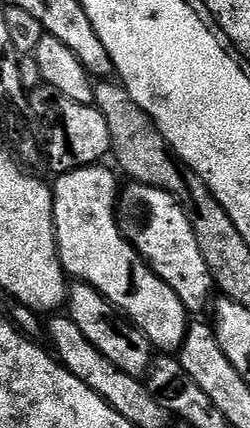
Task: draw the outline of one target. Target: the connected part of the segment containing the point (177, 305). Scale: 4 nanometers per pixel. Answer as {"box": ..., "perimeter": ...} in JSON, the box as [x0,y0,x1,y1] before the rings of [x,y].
{"box":[53,166,189,354],"perimeter":[[[107,166],[64,172],[56,179],[59,181],[53,184],[55,242],[59,245],[59,263],[72,281],[96,288],[114,308],[125,314],[130,323],[147,335],[152,349],[163,354],[178,353],[189,327],[187,307],[172,288],[161,282],[143,255],[123,237],[117,219],[120,177],[103,167]]]}

